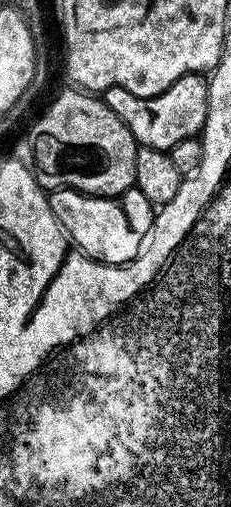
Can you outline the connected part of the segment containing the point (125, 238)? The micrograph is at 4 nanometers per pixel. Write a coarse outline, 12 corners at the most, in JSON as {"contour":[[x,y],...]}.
{"contour":[[54,189],[71,244],[110,267],[135,260],[154,207]]}

